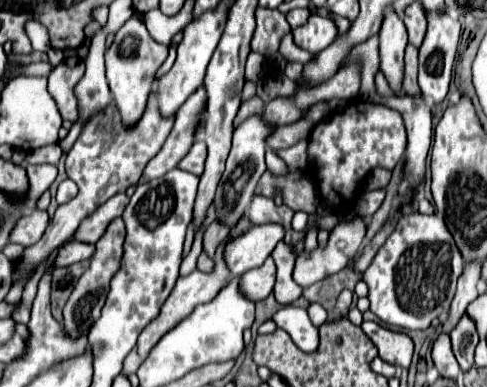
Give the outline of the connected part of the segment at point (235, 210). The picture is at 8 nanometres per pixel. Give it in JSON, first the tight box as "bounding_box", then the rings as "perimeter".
{"bounding_box":[214,115,270,229],"perimeter":[[[262,115],[246,119],[240,127],[236,127],[234,137],[232,137],[232,149],[226,161],[226,171],[220,179],[216,199],[214,199],[214,209],[216,209],[216,221],[226,225],[228,229],[234,229],[234,223],[246,215],[246,209],[252,203],[258,179],[266,171],[264,163],[264,147],[266,147],[266,137],[270,135],[270,127],[262,121]]]}

